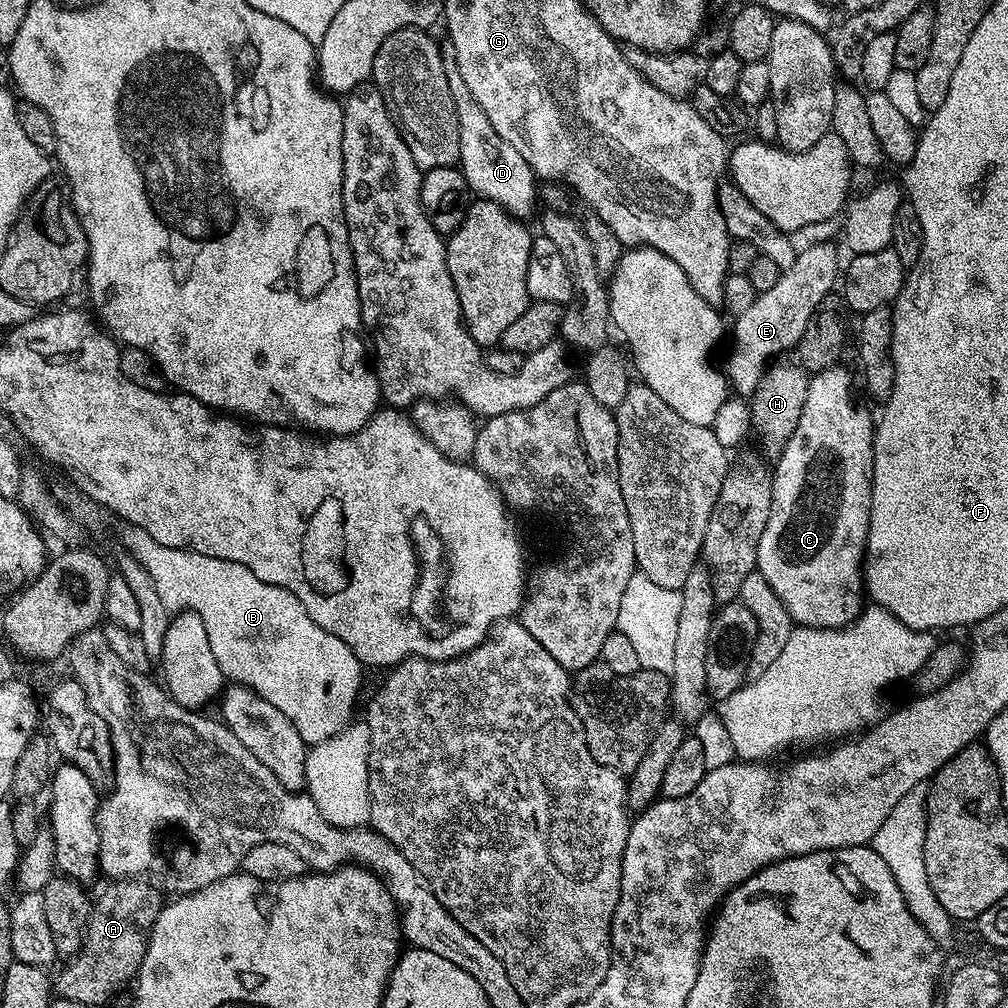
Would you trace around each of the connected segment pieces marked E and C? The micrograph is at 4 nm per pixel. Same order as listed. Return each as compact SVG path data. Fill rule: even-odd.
M812 244L809 248L804 248L801 250L800 253L796 256L796 261L793 262L792 265L785 267L783 271L780 273L780 277L778 278L778 282L774 282L774 286L770 286L770 290L766 290L765 292L759 293L757 295L756 301L754 302L754 306L748 307L741 316L735 317L734 323L736 324L733 326L731 325L730 328L730 336L732 332L732 353L728 356L728 368L726 367L726 379L728 381L728 387L731 389L733 393L736 392L740 396L744 396L744 398L750 398L754 394L754 390L758 386L758 382L762 378L762 374L768 369L768 365L772 363L773 360L783 357L785 355L784 352L787 350L795 349L796 344L802 338L802 334L806 329L808 329L808 323L812 320L813 316L816 314L816 309L820 307L821 304L824 303L825 300L829 299L830 293L828 292L831 290L832 287L837 287L838 284L838 273L841 271L842 268L842 259L840 260L840 256L836 253L836 248L832 244Z
M843 366L823 368L808 381L806 390L806 406L802 406L802 418L798 418L798 426L794 426L794 434L786 442L778 459L775 470L771 473L772 505L766 530L758 542L756 568L770 582L774 594L782 598L792 621L806 628L842 628L851 624L862 611L862 569L864 567L864 550L868 546L868 522L870 520L870 498L872 497L872 438L874 435L874 416L864 408L856 405L852 397L852 376Z

